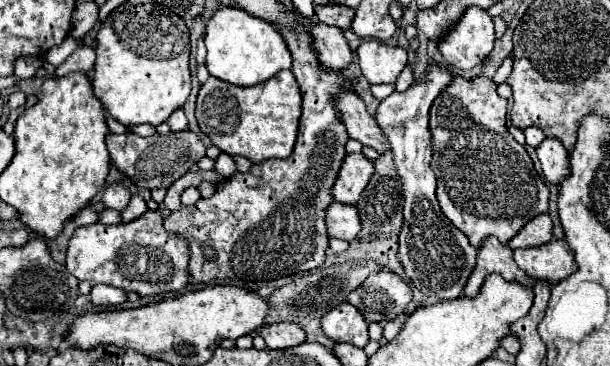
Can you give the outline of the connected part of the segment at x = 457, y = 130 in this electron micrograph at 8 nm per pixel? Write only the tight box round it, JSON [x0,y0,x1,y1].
[430,75,548,249]

